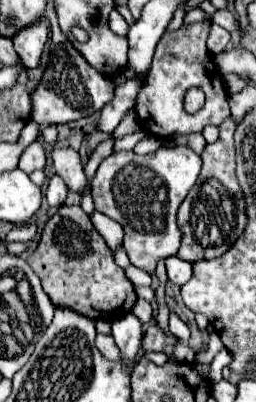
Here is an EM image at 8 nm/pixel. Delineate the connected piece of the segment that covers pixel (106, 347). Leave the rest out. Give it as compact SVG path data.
M97 334L97 348L99 348L99 352L101 352L107 360L121 362L121 358L123 358L123 354L121 354L121 350L117 348L113 336L101 336L101 334Z

